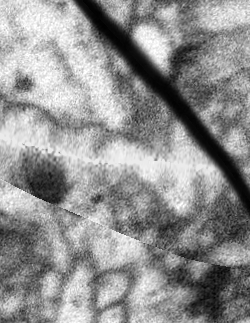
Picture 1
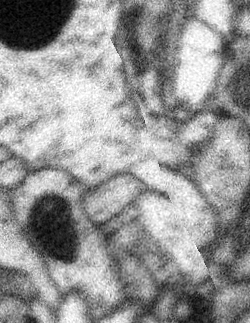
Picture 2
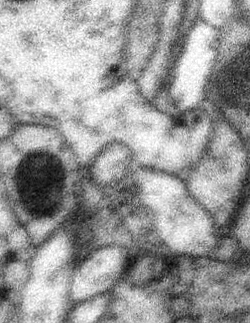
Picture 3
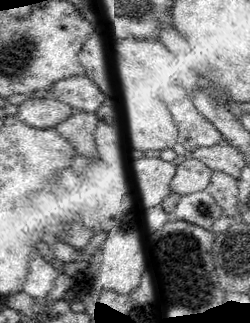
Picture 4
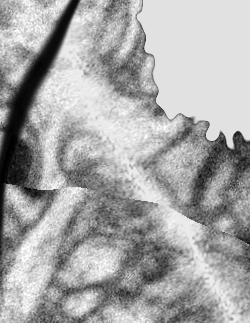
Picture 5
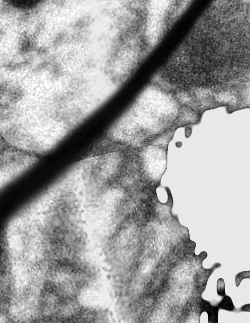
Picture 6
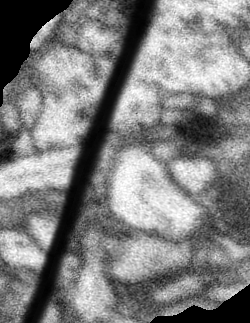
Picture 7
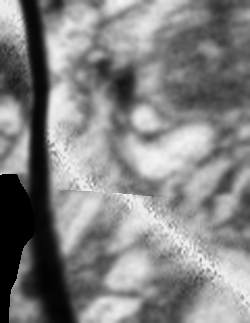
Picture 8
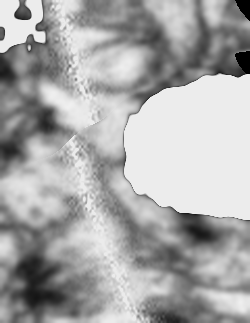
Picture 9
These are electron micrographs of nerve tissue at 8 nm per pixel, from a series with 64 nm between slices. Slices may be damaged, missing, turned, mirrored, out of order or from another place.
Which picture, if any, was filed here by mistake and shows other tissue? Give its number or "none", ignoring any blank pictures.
4

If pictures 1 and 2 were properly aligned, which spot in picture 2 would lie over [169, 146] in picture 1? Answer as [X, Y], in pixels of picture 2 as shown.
[185, 166]

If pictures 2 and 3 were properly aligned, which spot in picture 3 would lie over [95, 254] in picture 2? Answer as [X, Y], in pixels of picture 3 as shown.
[82, 211]

